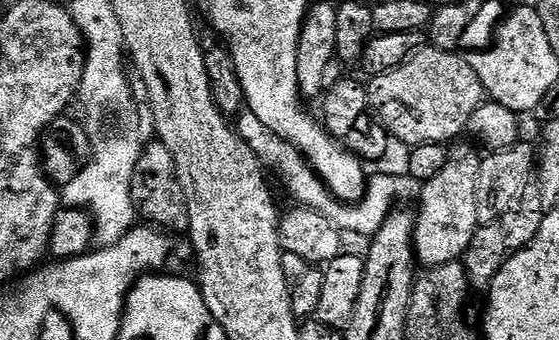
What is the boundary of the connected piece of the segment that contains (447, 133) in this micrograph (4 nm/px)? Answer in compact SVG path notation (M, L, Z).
M425 44L410 54L403 65L396 66L385 74L370 77L367 82L367 102L375 111L380 125L384 126L392 137L394 134L399 141L406 142L406 147L409 148L432 142L449 144L460 139L466 133L468 118L483 103L481 82L469 67L468 61L464 57L460 58L461 56L452 50L439 50L432 44Z

